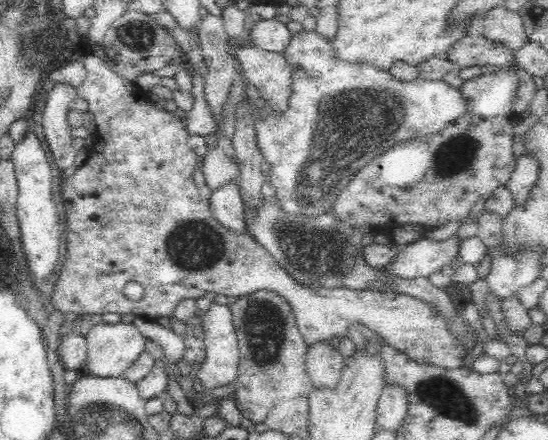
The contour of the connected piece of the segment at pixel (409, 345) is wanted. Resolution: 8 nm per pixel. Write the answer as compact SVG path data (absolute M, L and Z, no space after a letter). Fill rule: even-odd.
M89 53L77 58L85 65L86 71L86 78L77 89L77 97L88 103L89 111L95 117L97 134L85 165L61 182L60 196L67 211L67 253L51 295L50 308L79 315L116 312L119 315L133 314L137 318L155 318L171 315L184 298L197 299L207 292L237 297L266 288L276 292L292 306L308 350L316 342L326 341L332 336L344 337L350 326L363 324L377 332L389 346L417 363L443 368L463 367L466 350L457 345L435 306L393 291L301 285L277 265L268 250L254 237L237 234L222 226L193 179L193 171L200 165L201 158L188 146L188 133L183 120L176 113L155 108L150 94L136 82L123 79L113 72L110 60L104 54ZM131 281L138 282L144 288L143 297L139 300L129 300L125 296L126 284Z

